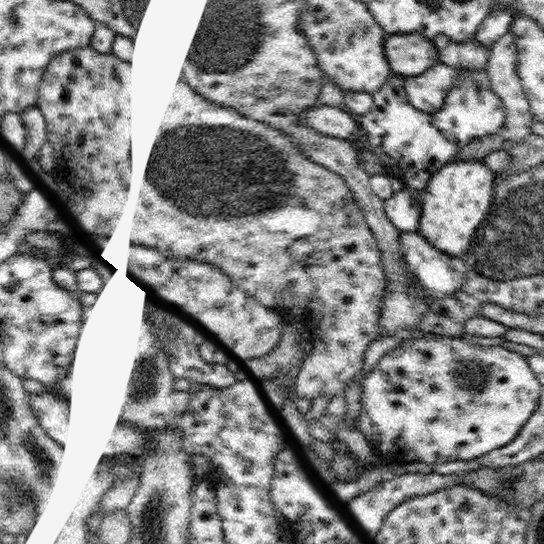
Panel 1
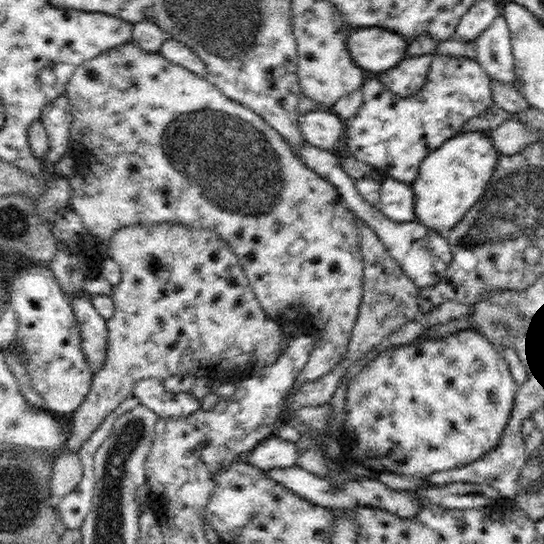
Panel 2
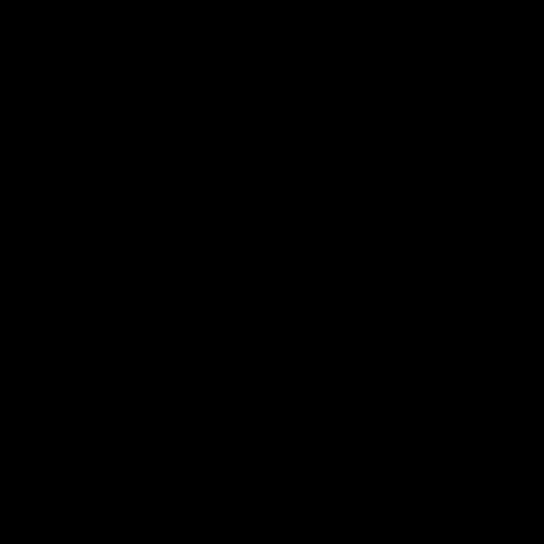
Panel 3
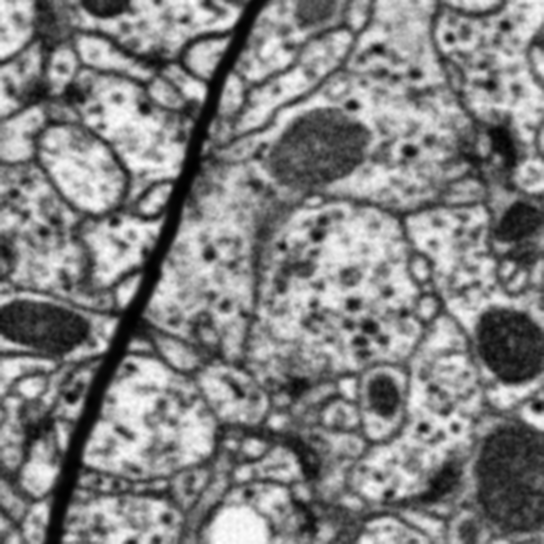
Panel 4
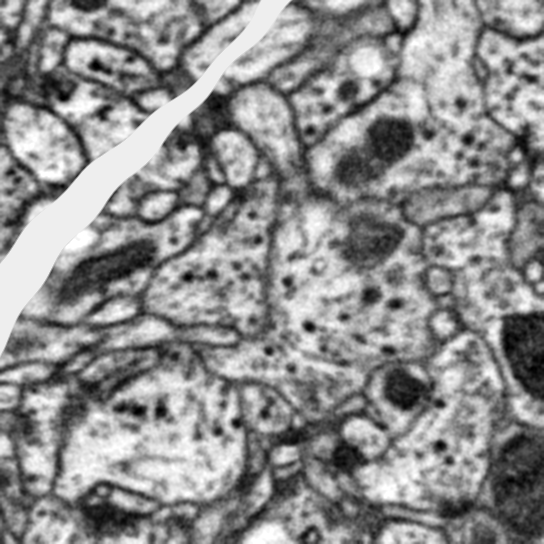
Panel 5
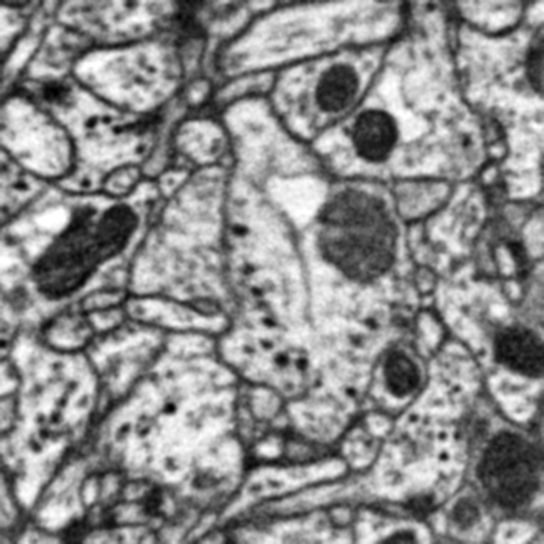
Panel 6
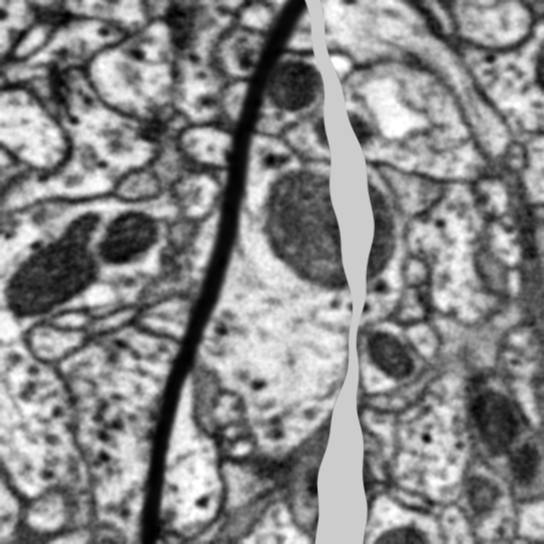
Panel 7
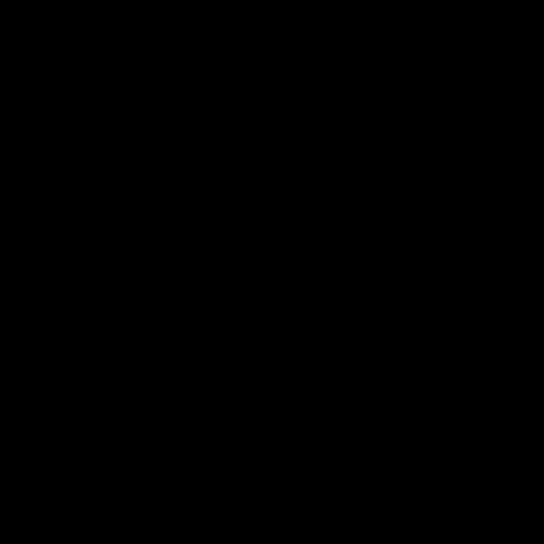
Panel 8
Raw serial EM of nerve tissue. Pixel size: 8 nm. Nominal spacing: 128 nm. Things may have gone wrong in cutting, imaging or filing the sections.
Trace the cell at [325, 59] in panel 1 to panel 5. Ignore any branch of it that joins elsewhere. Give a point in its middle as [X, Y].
[336, 290]

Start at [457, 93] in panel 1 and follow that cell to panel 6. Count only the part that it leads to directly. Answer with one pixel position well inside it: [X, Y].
[106, 140]

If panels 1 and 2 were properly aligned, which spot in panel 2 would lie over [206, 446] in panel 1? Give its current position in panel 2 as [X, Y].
[156, 464]

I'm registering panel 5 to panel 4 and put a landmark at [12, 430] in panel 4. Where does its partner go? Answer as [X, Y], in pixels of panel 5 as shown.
[6, 434]

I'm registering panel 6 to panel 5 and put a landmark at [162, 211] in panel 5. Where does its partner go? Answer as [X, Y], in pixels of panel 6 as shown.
[127, 189]

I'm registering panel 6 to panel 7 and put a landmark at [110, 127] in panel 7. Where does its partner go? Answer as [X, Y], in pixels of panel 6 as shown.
[103, 126]

